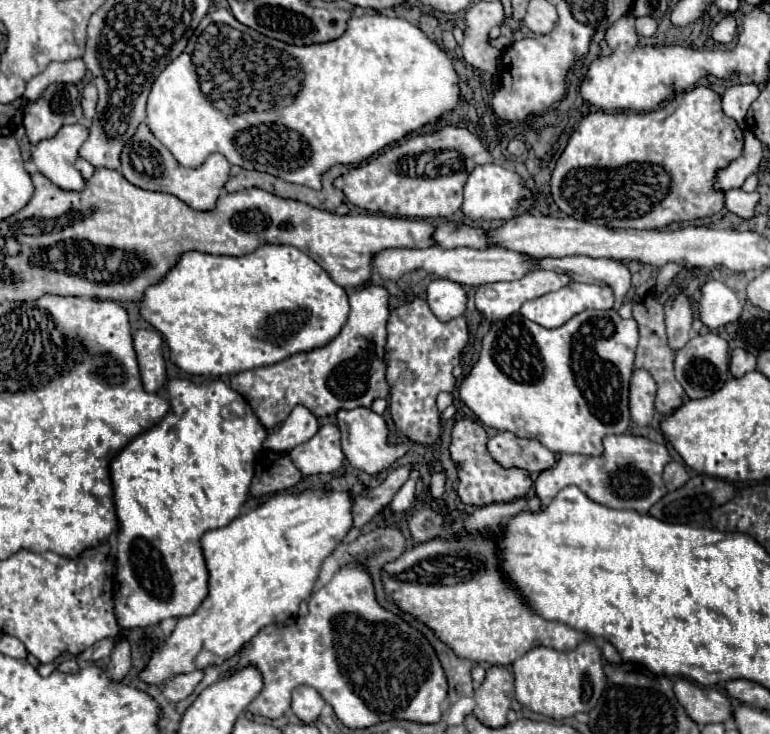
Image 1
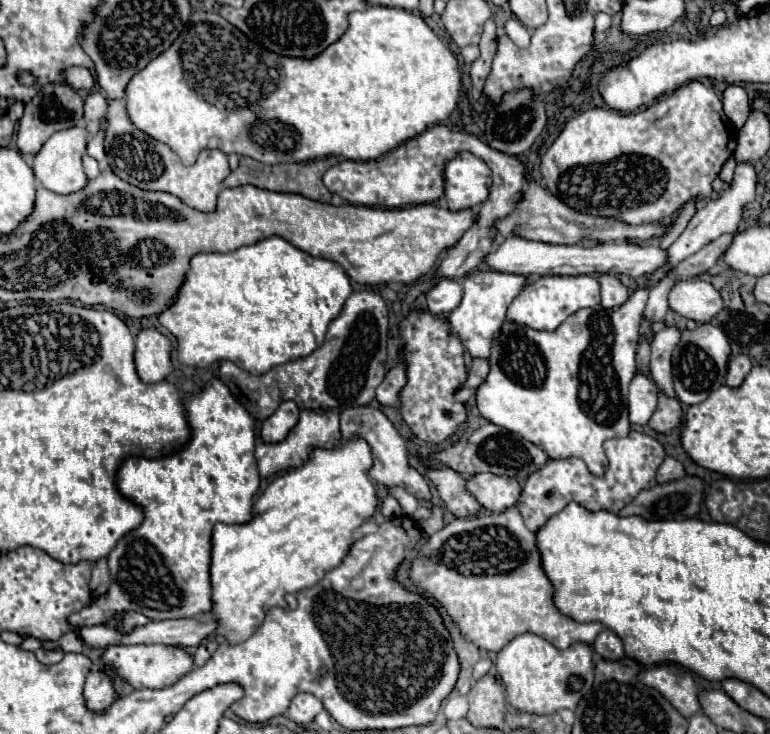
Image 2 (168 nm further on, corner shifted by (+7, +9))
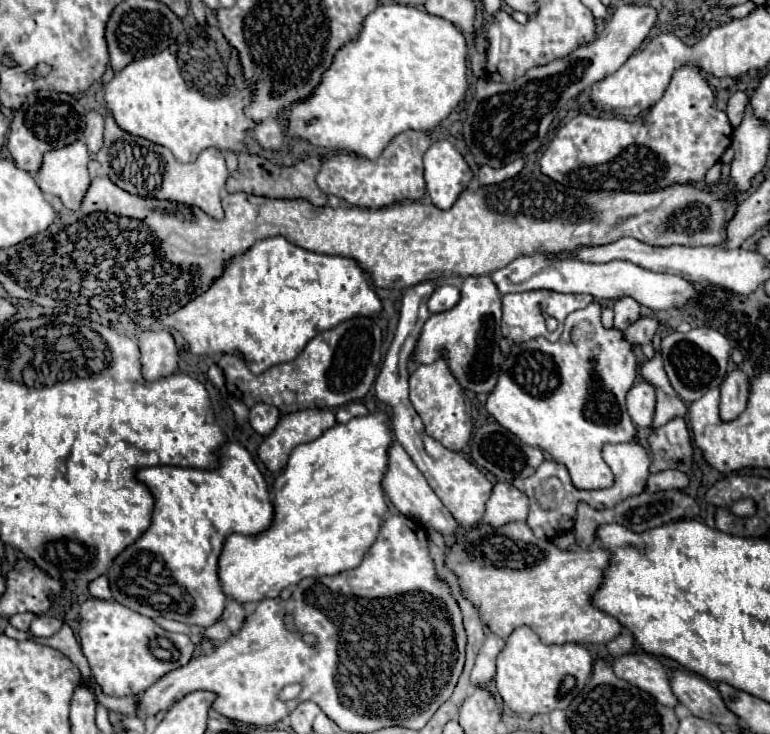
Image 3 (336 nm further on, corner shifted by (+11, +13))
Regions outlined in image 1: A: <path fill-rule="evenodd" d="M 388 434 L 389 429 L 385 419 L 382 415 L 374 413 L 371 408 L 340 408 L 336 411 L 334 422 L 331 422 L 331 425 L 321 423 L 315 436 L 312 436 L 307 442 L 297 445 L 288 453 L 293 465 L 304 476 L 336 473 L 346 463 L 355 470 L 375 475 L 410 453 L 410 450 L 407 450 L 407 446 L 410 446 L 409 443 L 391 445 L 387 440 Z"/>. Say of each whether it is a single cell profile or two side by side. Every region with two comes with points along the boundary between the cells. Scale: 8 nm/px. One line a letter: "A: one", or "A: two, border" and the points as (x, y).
A: two, border (334, 421), (340, 432), (340, 445), (347, 462)

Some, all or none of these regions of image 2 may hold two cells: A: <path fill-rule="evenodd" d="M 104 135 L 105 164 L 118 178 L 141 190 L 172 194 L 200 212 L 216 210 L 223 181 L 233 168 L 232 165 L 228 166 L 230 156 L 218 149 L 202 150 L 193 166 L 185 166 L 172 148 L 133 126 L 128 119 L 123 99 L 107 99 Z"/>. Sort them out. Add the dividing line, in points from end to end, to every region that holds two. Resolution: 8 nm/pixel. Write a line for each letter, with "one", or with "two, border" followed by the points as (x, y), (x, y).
A: one

